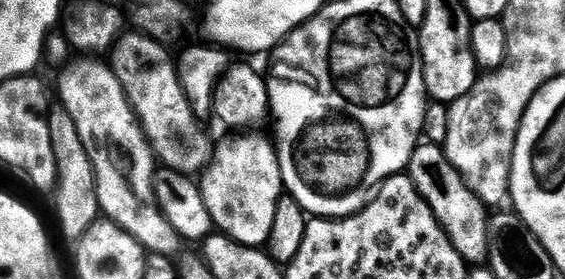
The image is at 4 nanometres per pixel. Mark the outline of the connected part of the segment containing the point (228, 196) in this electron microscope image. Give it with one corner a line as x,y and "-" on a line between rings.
233,133
230,139
218,142
213,158
200,176
199,186
214,228
245,247
261,249
268,244
273,232
283,184
274,140
253,134
257,133

